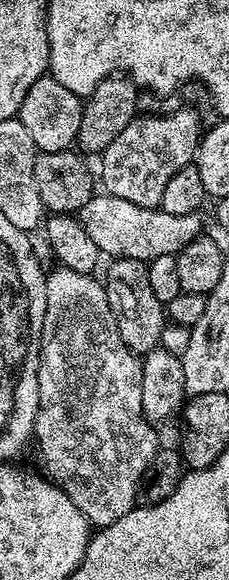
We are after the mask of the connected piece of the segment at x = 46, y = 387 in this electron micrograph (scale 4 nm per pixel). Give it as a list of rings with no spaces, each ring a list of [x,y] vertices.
[[[62,267],[47,273],[34,440],[37,445],[39,441],[39,457],[47,468],[46,476],[73,499],[77,511],[85,515],[92,527],[102,527],[117,523],[117,519],[136,508],[143,477],[161,441],[155,434],[156,426],[143,416],[142,360],[121,343],[121,331],[117,331],[117,319],[113,319],[104,282],[95,279]]]

